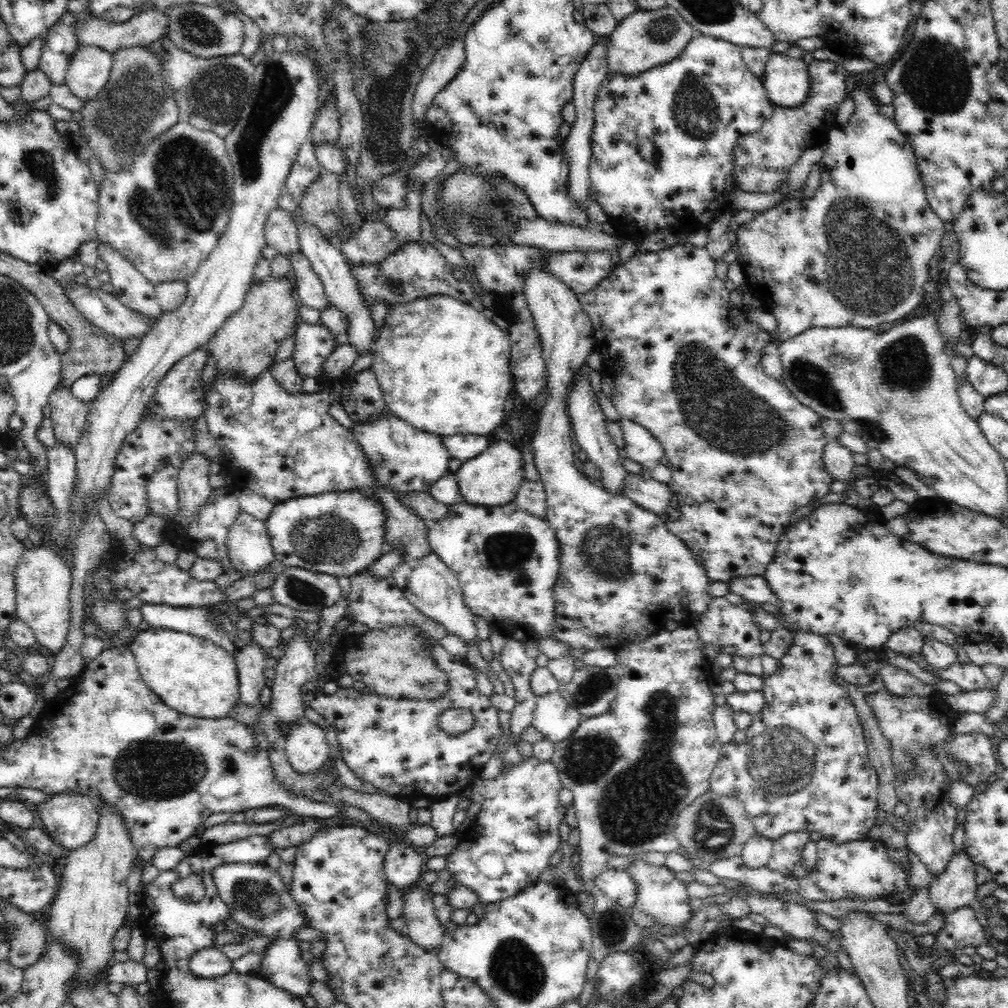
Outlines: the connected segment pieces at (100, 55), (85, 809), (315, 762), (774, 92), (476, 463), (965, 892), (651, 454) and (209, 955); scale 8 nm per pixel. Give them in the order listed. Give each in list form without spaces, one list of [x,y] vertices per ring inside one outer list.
[[[79,45],[69,59],[65,83],[80,100],[94,98],[104,88],[112,68],[112,53],[99,46]]]
[[[62,790],[62,793],[49,795],[50,798],[40,805],[36,805],[40,820],[44,825],[43,831],[55,843],[67,850],[80,848],[92,840],[92,834],[96,832],[98,815],[96,806],[86,795],[80,795],[73,790]]]
[[[305,717],[284,737],[280,747],[292,768],[300,774],[312,774],[328,760],[329,746],[325,731]]]
[[[772,52],[760,80],[771,102],[782,107],[800,106],[810,90],[809,68],[787,53]]]
[[[504,434],[492,436],[488,446],[475,458],[462,462],[454,472],[459,492],[465,501],[478,506],[504,506],[513,501],[519,486],[524,480],[524,460],[516,442],[506,442]]]
[[[965,848],[952,852],[946,868],[934,876],[929,886],[929,898],[935,910],[952,912],[960,906],[969,906],[975,911],[980,908],[976,900],[980,884],[976,883],[974,865]]]
[[[630,419],[618,420],[623,432],[623,449],[628,459],[644,465],[648,461],[658,461],[663,457],[662,445],[642,425]]]
[[[204,948],[190,954],[189,969],[200,978],[214,978],[230,972],[230,962],[220,949]]]

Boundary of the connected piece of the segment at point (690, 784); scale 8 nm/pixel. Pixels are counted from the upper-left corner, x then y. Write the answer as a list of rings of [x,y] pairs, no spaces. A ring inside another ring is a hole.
[[[691,625],[679,626],[673,631],[667,631],[664,628],[658,634],[648,637],[642,640],[642,642],[633,642],[626,647],[620,648],[616,651],[615,666],[613,667],[619,677],[619,681],[617,682],[617,696],[612,702],[610,710],[600,716],[593,716],[587,719],[582,718],[581,724],[572,732],[572,734],[570,734],[570,736],[568,736],[568,738],[554,744],[553,757],[550,761],[554,763],[554,767],[556,767],[556,771],[558,771],[560,784],[563,787],[570,789],[572,795],[574,795],[572,805],[576,811],[575,817],[580,835],[579,844],[576,846],[580,856],[580,859],[578,859],[581,863],[580,871],[583,878],[587,880],[586,889],[591,893],[591,896],[594,899],[594,912],[589,918],[593,937],[593,949],[589,956],[589,967],[587,968],[588,981],[594,979],[596,971],[600,968],[602,961],[612,953],[626,953],[630,948],[645,945],[650,957],[654,957],[656,960],[662,960],[662,962],[666,962],[666,960],[670,958],[671,953],[668,953],[665,944],[652,936],[643,936],[644,933],[647,933],[646,928],[642,928],[635,923],[626,908],[620,906],[617,902],[610,900],[610,898],[595,885],[593,880],[598,874],[610,868],[607,863],[610,856],[630,856],[645,852],[663,852],[664,854],[668,854],[668,852],[672,852],[672,850],[676,851],[681,849],[679,842],[675,837],[678,815],[680,814],[680,811],[688,807],[696,798],[698,798],[698,796],[701,796],[704,792],[709,790],[711,774],[713,773],[714,768],[716,768],[716,763],[719,761],[722,748],[722,743],[720,743],[717,731],[715,730],[713,718],[713,712],[716,708],[716,695],[711,689],[715,685],[716,680],[712,676],[712,662],[708,661],[702,651],[704,648],[705,646],[698,641],[698,631]]]

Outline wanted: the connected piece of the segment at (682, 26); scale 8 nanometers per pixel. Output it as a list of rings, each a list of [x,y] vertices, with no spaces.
[[[664,6],[650,11],[634,11],[609,34],[607,61],[609,72],[640,74],[654,66],[676,58],[697,32],[672,6]]]

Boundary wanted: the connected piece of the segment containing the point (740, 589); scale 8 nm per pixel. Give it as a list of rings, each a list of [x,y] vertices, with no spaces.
[[[749,576],[749,577],[728,577],[728,592],[738,594],[744,600],[761,604],[774,604],[778,606],[778,597],[772,593],[772,589],[768,587],[768,583],[764,576]]]

